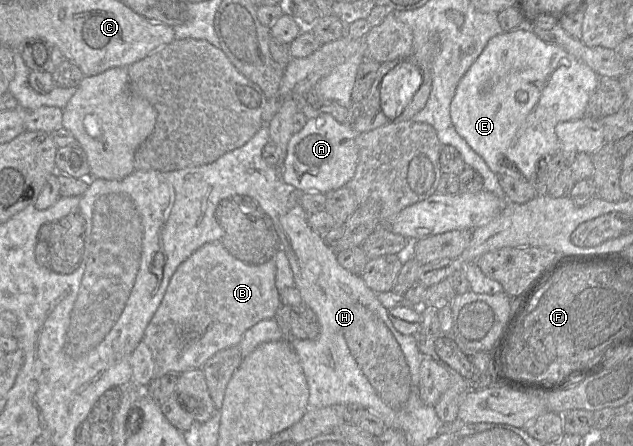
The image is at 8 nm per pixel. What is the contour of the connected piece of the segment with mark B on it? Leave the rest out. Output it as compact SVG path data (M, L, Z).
M220 241L207 243L197 249L177 267L158 309L145 329L143 342L152 352L153 378L202 368L218 351L238 346L244 333L253 325L272 319L281 304L275 275L275 259L261 265L249 265L232 256Z

